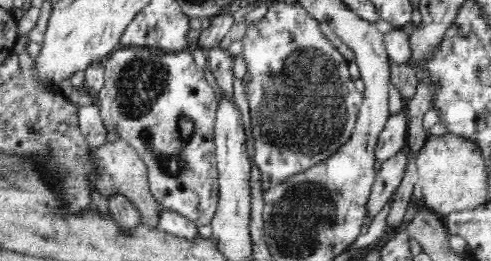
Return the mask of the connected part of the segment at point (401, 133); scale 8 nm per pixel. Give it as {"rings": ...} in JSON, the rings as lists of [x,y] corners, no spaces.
{"rings":[[[403,110],[400,113],[391,115],[386,122],[383,132],[379,135],[378,143],[374,147],[374,154],[377,161],[387,161],[395,157],[399,151],[406,147],[408,128],[406,115]]]}

